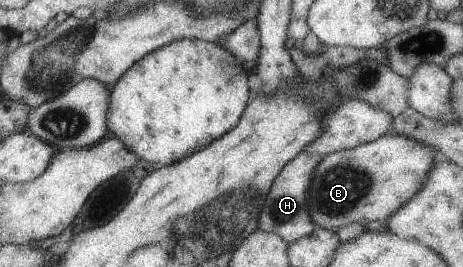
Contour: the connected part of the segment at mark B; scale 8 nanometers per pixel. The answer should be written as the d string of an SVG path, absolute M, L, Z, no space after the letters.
M390 132L376 141L322 156L311 177L311 220L333 232L352 222L385 222L429 179L430 168L440 157L431 147Z

